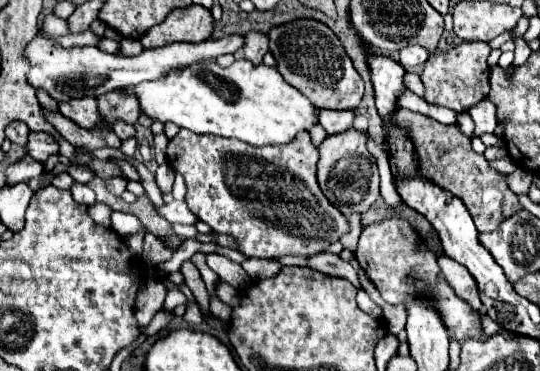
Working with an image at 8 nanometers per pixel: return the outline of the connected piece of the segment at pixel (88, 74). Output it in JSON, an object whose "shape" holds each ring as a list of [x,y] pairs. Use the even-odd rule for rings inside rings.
{"shape":[[[38,32],[34,38],[34,44],[26,46],[24,56],[30,62],[30,70],[26,74],[26,82],[34,86],[36,90],[48,92],[56,102],[68,102],[72,98],[98,98],[106,92],[112,92],[114,88],[126,88],[140,84],[144,80],[154,80],[160,78],[162,74],[168,74],[170,70],[176,68],[186,68],[192,66],[194,62],[206,62],[212,58],[218,58],[222,54],[234,54],[238,48],[244,46],[244,36],[226,36],[222,40],[206,40],[198,44],[170,44],[154,50],[144,50],[138,56],[126,58],[126,56],[112,56],[102,52],[100,48],[92,46],[74,46],[74,48],[62,48],[54,38],[50,38],[44,32]]]}

